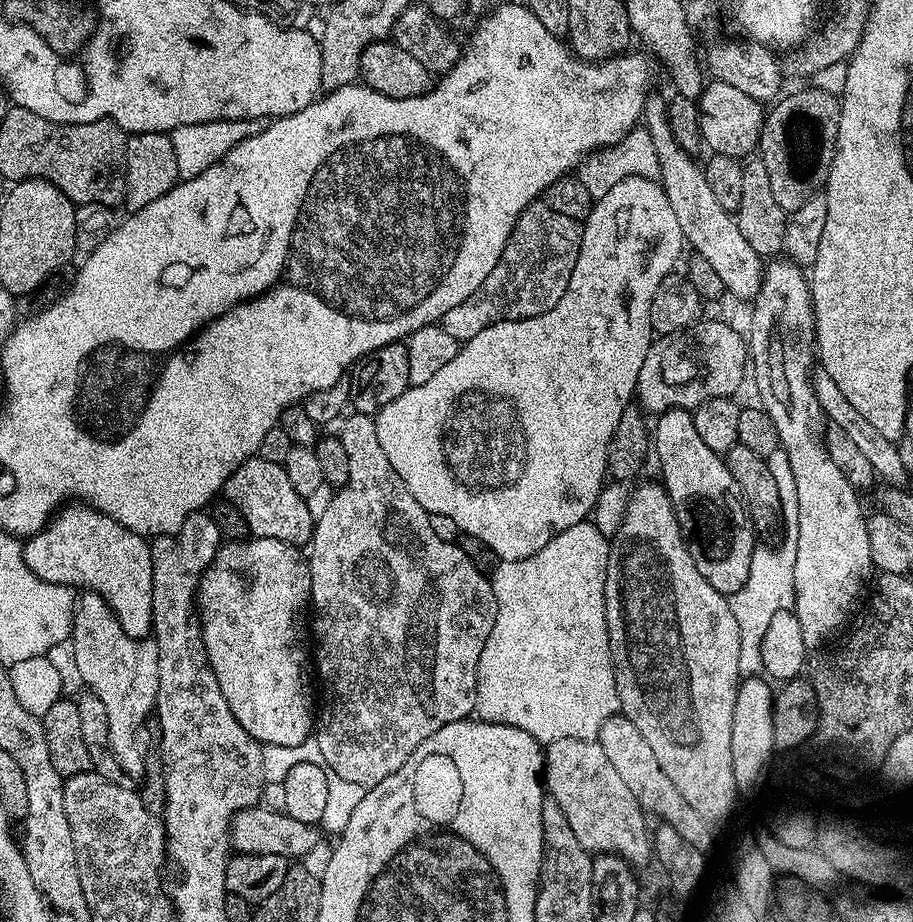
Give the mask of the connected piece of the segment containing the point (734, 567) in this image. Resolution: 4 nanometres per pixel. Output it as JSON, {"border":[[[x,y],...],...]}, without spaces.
{"border":[[[671,408],[659,413],[655,420],[654,456],[656,452],[656,460],[660,463],[661,477],[659,476],[659,479],[674,506],[680,533],[683,534],[684,541],[688,544],[690,554],[694,558],[694,566],[698,566],[698,574],[702,574],[702,578],[706,578],[706,582],[710,582],[710,586],[714,586],[714,590],[725,594],[734,593],[740,589],[742,582],[746,582],[752,551],[758,543],[738,482],[735,481],[734,474],[727,468],[725,457],[719,452],[710,450],[710,446],[706,446],[706,442],[702,442],[689,409]]]}

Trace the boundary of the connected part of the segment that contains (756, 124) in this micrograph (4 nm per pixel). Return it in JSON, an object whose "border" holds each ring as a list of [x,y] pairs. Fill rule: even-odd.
{"border":[[[713,79],[700,93],[698,107],[700,139],[707,147],[708,144],[712,147],[713,153],[744,158],[757,151],[766,115],[765,105],[761,101],[750,98],[750,94],[744,94],[742,90],[738,90],[738,86]]]}

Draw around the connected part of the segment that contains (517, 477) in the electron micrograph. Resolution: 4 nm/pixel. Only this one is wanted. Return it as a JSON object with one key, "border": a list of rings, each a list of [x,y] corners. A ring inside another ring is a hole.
{"border":[[[631,176],[630,178],[622,178],[622,182],[618,182],[618,186],[614,186],[614,190],[606,190],[603,198],[591,205],[588,216],[582,220],[578,258],[572,267],[566,290],[562,294],[562,298],[558,298],[558,302],[553,308],[530,318],[503,320],[497,324],[486,326],[486,330],[482,330],[482,334],[474,334],[474,338],[463,341],[460,345],[460,352],[454,354],[454,358],[450,358],[450,362],[446,362],[446,366],[442,366],[442,370],[438,370],[438,374],[434,374],[434,378],[430,378],[430,382],[409,386],[398,398],[394,398],[394,402],[382,406],[382,410],[376,413],[374,419],[378,430],[378,443],[382,445],[386,458],[390,458],[390,466],[394,466],[398,478],[402,478],[406,490],[410,490],[410,494],[414,494],[414,498],[418,498],[418,502],[430,514],[446,514],[446,518],[451,518],[459,526],[461,532],[474,534],[474,538],[482,538],[482,542],[486,542],[486,546],[490,546],[490,550],[494,550],[494,554],[501,561],[521,560],[527,556],[533,556],[535,552],[542,550],[542,546],[546,546],[546,542],[550,542],[558,534],[562,534],[562,530],[570,530],[570,526],[588,520],[593,515],[596,499],[600,491],[604,489],[608,476],[608,447],[614,436],[614,426],[618,426],[618,418],[622,418],[622,410],[626,410],[633,403],[636,394],[636,383],[638,382],[638,370],[642,370],[642,362],[646,359],[646,354],[650,350],[654,339],[654,333],[650,326],[650,302],[654,302],[654,290],[658,290],[658,286],[662,286],[662,278],[673,275],[675,268],[672,267],[679,262],[680,251],[685,251],[685,248],[686,241],[682,234],[682,226],[678,226],[678,218],[674,215],[674,209],[670,206],[670,202],[664,193],[664,186],[659,179],[651,176]]]}

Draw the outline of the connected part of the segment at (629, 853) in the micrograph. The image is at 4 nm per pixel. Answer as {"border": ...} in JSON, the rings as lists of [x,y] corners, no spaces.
{"border":[[[558,738],[544,748],[542,773],[546,792],[560,805],[574,838],[590,854],[611,854],[629,866],[644,864],[652,856],[650,828],[644,825],[646,813],[626,790],[622,777],[606,759],[606,750],[596,740]]]}

